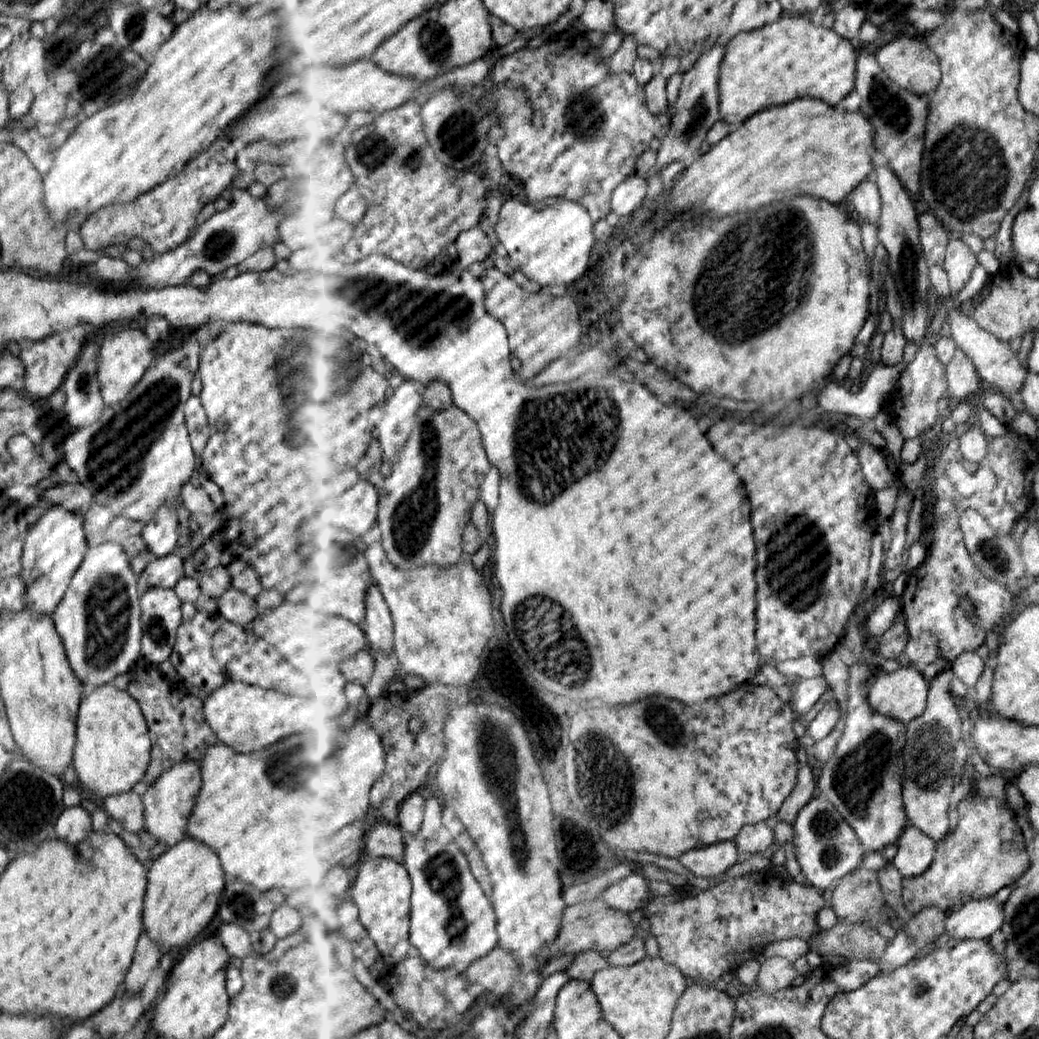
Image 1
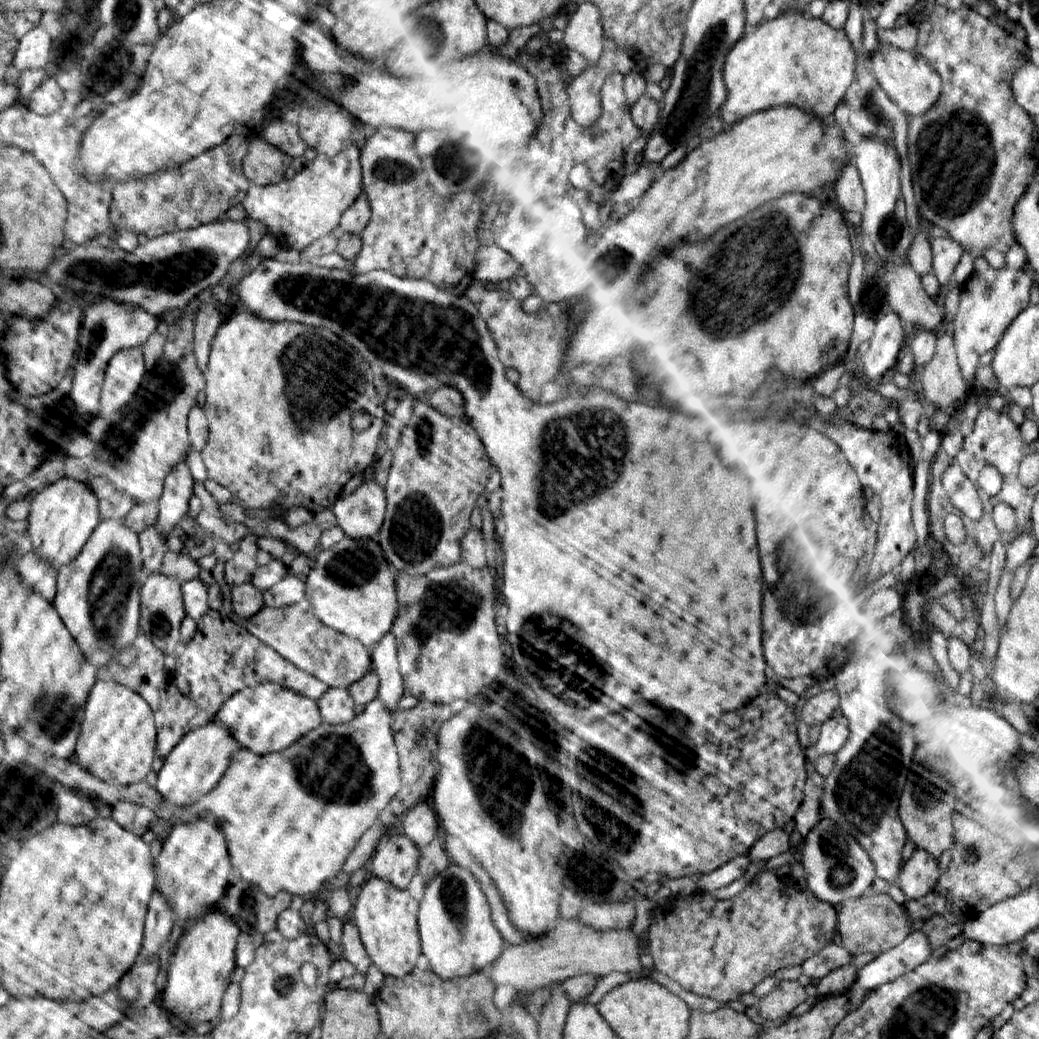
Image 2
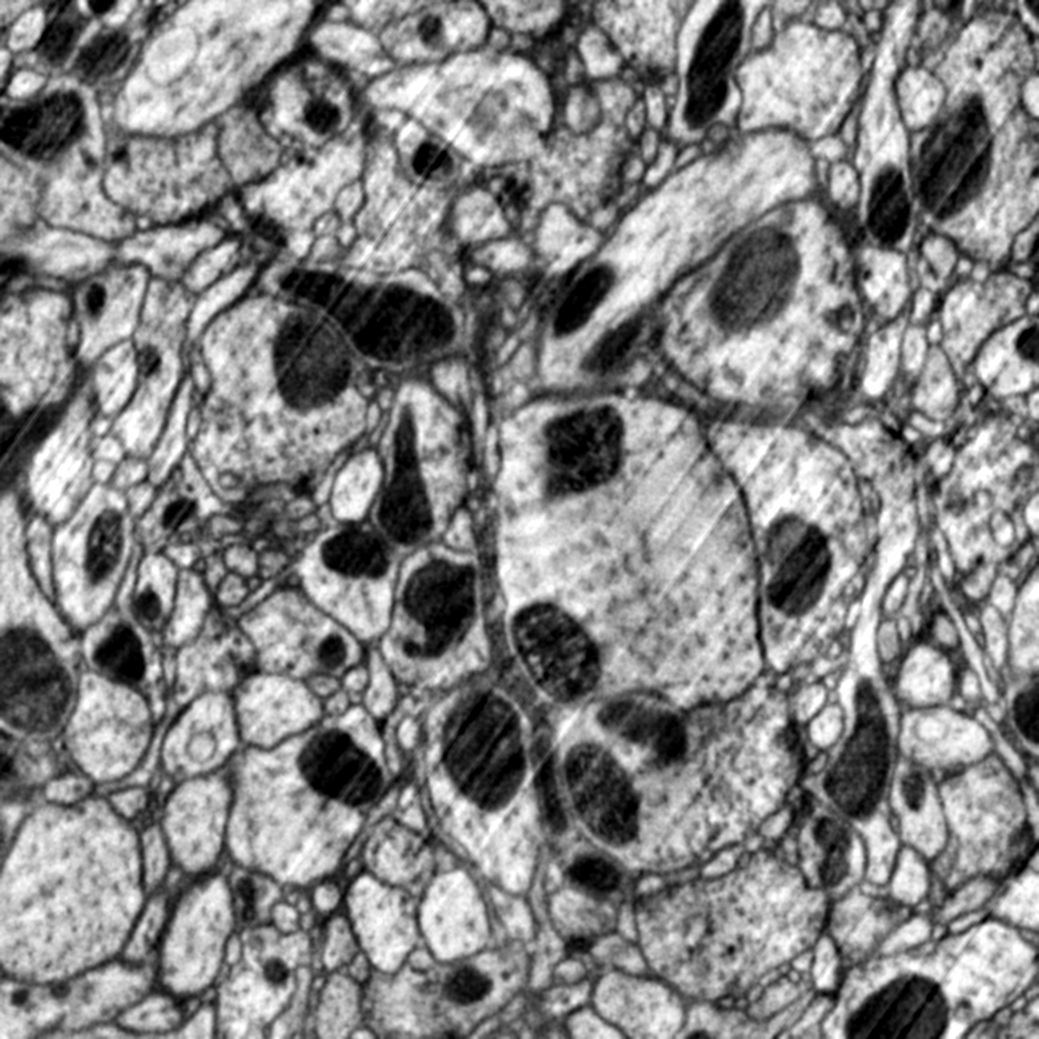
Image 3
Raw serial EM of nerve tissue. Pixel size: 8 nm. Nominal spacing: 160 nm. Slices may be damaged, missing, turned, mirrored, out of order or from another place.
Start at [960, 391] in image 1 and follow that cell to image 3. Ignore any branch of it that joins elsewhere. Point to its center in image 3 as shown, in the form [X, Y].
[936, 395]

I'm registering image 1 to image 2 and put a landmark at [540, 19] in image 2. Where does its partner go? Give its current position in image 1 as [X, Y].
[547, 20]

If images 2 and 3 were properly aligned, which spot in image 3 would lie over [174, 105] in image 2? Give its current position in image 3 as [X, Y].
[167, 96]

